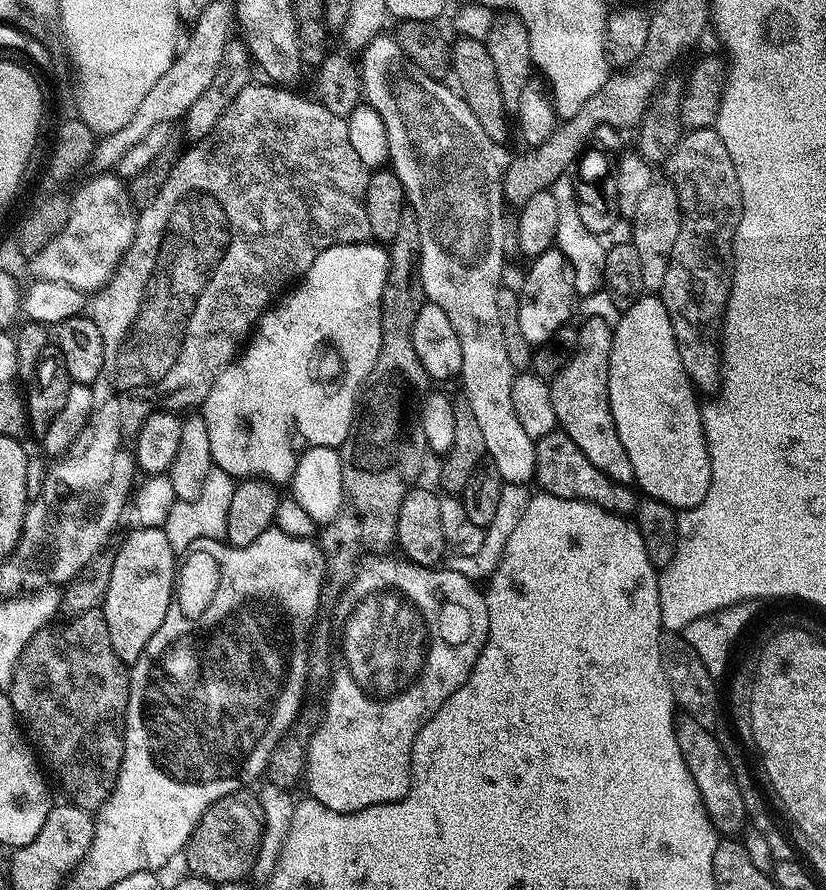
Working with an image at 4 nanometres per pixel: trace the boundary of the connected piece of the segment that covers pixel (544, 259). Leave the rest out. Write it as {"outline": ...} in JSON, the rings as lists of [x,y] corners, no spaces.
{"outline":[[[553,247],[531,261],[528,273],[524,276],[524,285],[519,285],[518,326],[522,326],[522,338],[533,346],[543,346],[556,335],[559,328],[565,327],[572,316],[572,303],[578,297],[574,286],[574,274],[570,262]]]}

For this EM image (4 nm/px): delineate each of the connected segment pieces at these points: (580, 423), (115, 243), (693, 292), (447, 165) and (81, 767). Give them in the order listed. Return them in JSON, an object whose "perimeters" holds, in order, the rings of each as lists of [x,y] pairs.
{"perimeters":[[[[587,317],[579,325],[580,337],[576,350],[568,357],[568,362],[550,383],[550,402],[554,402],[554,414],[559,431],[566,433],[614,482],[631,485],[634,481],[634,466],[630,466],[630,458],[622,446],[622,438],[618,438],[618,430],[614,426],[614,414],[610,410],[610,394],[608,379],[610,378],[610,350],[612,349],[612,329],[602,318]]],[[[94,174],[90,176],[90,180],[81,186],[76,193],[71,193],[70,196],[70,214],[64,229],[53,238],[50,242],[46,242],[46,246],[36,256],[31,257],[30,264],[32,264],[32,276],[37,280],[49,280],[50,282],[62,282],[66,286],[74,286],[74,290],[83,292],[85,294],[95,294],[112,279],[116,273],[116,268],[119,267],[124,255],[128,253],[129,246],[132,245],[132,239],[136,237],[136,221],[138,219],[138,208],[134,203],[133,194],[130,191],[129,185],[125,183],[121,177],[115,174]]],[[[715,127],[710,128],[693,128],[685,131],[681,135],[680,141],[674,146],[674,150],[668,155],[666,161],[668,167],[667,175],[670,182],[678,190],[680,199],[680,229],[678,230],[678,239],[674,242],[674,250],[670,250],[670,266],[666,266],[666,282],[658,290],[658,295],[666,306],[666,314],[670,314],[670,326],[674,326],[674,338],[678,342],[678,358],[682,358],[682,366],[690,378],[693,388],[697,393],[712,392],[719,393],[724,378],[724,354],[722,351],[722,329],[724,327],[724,312],[728,308],[728,299],[732,293],[732,266],[734,263],[734,245],[736,242],[736,231],[738,222],[742,218],[742,190],[738,186],[738,174],[734,170],[734,162],[730,162],[730,154],[726,150],[726,142],[716,133]]],[[[379,34],[373,36],[367,44],[364,45],[358,56],[360,66],[360,77],[364,83],[363,99],[374,110],[378,110],[382,123],[386,125],[386,142],[388,143],[388,158],[390,161],[390,171],[402,182],[402,190],[407,207],[414,210],[414,218],[418,218],[418,234],[422,238],[422,250],[420,251],[420,277],[424,294],[429,304],[442,306],[446,318],[454,325],[454,331],[458,334],[458,343],[462,346],[462,370],[459,379],[464,380],[464,392],[470,410],[474,410],[474,418],[478,418],[478,427],[482,429],[482,438],[486,442],[487,459],[494,465],[498,466],[498,474],[504,480],[505,484],[523,484],[527,485],[536,474],[536,441],[522,430],[517,416],[514,414],[514,401],[510,398],[512,389],[512,377],[514,370],[510,366],[510,358],[506,355],[506,338],[502,338],[502,321],[498,318],[498,290],[502,286],[500,280],[504,276],[504,212],[506,205],[504,203],[504,191],[502,190],[502,180],[504,171],[510,159],[510,152],[507,152],[505,145],[486,134],[482,130],[481,123],[470,110],[470,106],[462,97],[461,93],[455,87],[447,88],[440,80],[435,80],[431,71],[419,68],[414,61],[408,59],[408,55],[398,46],[395,35]]],[[[103,611],[84,612],[64,623],[68,624],[61,628],[42,628],[34,638],[30,638],[30,642],[26,642],[12,671],[12,683],[7,685],[6,691],[47,775],[54,784],[56,779],[57,786],[76,807],[95,813],[115,790],[124,761],[124,719],[130,698],[130,672],[118,654],[114,654]]]]}

